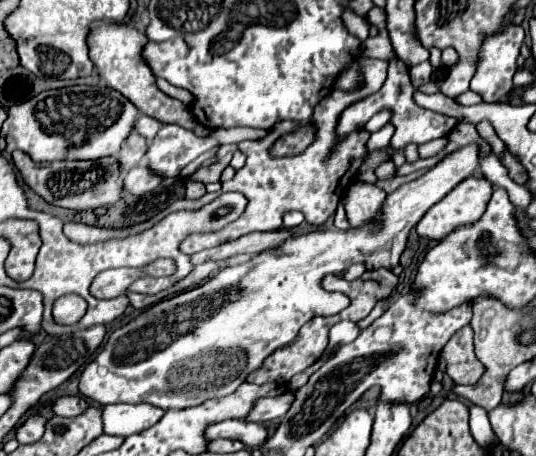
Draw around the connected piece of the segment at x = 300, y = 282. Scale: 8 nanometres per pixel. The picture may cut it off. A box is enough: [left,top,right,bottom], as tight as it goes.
[79,146,479,410]

